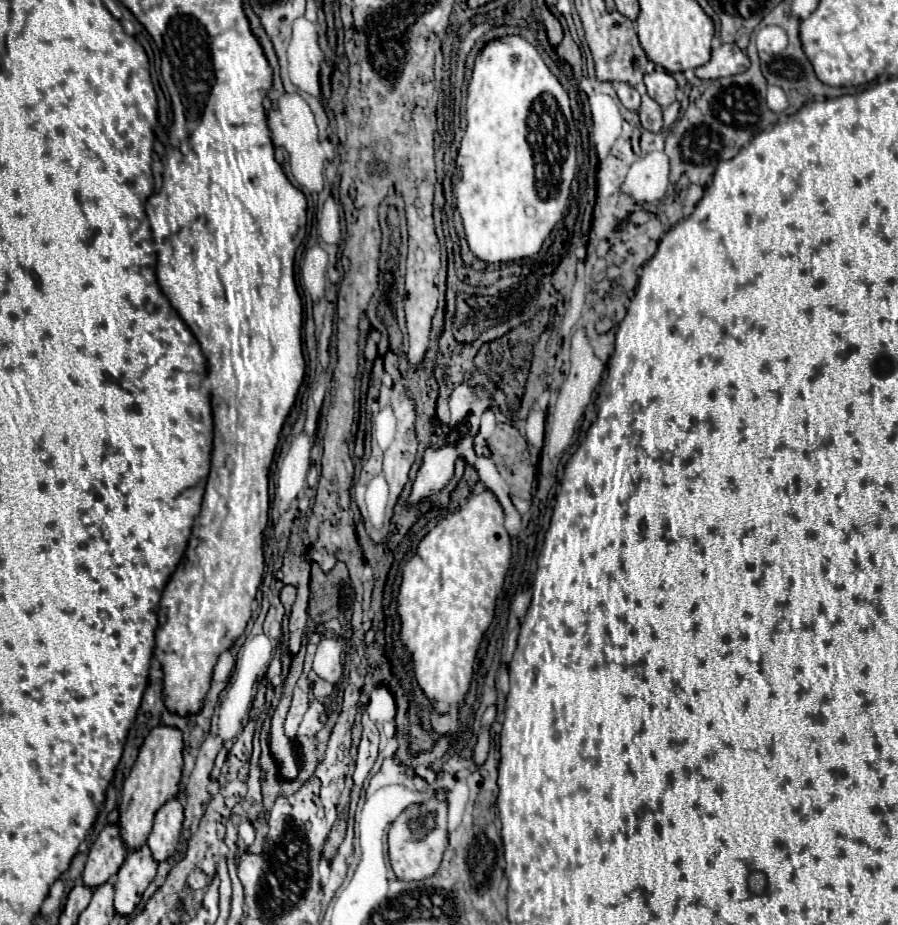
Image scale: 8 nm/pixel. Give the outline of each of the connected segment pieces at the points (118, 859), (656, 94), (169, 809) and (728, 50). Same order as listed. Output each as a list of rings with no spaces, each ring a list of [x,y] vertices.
[[[106,826],[96,842],[90,846],[90,854],[82,872],[82,882],[88,888],[98,888],[108,882],[124,864],[126,848],[122,848],[122,838],[118,836],[118,826]]]
[[[652,72],[644,76],[644,84],[648,88],[648,96],[654,98],[660,106],[670,106],[676,100],[678,84],[668,72]]]
[[[172,798],[168,804],[164,804],[158,810],[154,828],[148,838],[148,848],[156,862],[164,862],[174,854],[182,832],[182,820],[184,820],[184,812],[176,798]]]
[[[720,44],[718,48],[712,50],[710,62],[704,66],[698,66],[694,74],[702,80],[712,80],[712,78],[740,74],[748,70],[748,66],[750,66],[748,56],[736,44]]]

